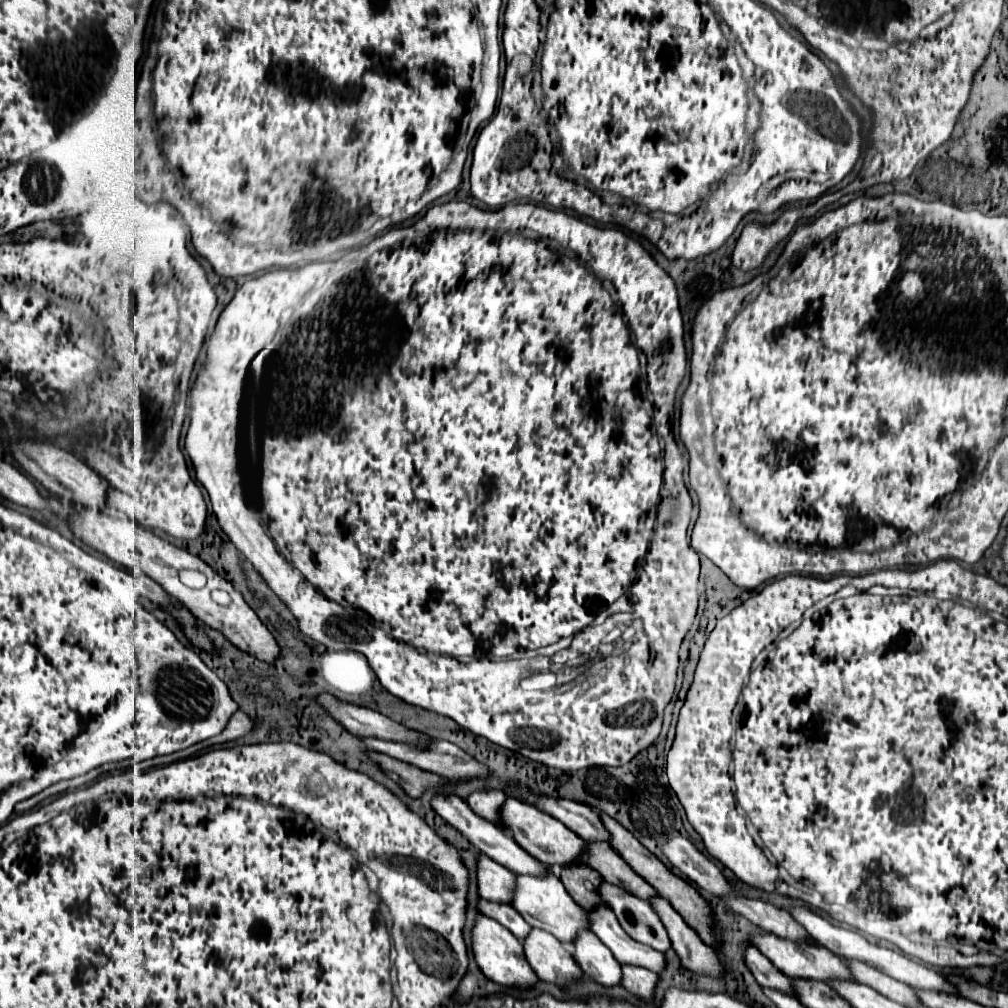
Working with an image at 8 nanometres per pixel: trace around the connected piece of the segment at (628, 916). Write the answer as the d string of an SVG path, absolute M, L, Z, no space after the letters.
M603 883L599 893L607 901L607 905L615 911L621 927L629 937L663 953L671 949L669 935L659 915L653 911L653 907L647 901L637 899L635 895L609 883Z

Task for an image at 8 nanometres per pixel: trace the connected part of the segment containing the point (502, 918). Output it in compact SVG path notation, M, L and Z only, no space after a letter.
M479 899L479 911L483 915L499 921L503 927L507 927L519 939L525 939L531 933L531 925L511 905L503 905L503 903L493 903L493 901Z

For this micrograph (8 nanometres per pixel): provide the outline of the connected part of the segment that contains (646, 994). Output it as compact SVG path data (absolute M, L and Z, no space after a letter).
M623 965L623 987L641 1001L649 1003L655 997L657 983L659 983L657 973L635 965Z

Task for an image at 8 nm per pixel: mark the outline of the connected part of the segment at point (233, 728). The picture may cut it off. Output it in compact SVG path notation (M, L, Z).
M237 711L237 713L233 715L233 719L229 721L229 727L225 727L225 731L223 731L221 735L215 735L213 739L207 739L207 741L197 743L197 747L199 747L199 751L201 751L201 749L207 749L207 747L211 747L211 745L235 741L235 739L239 739L239 737L245 737L253 727L255 727L253 719L251 719L247 713Z

